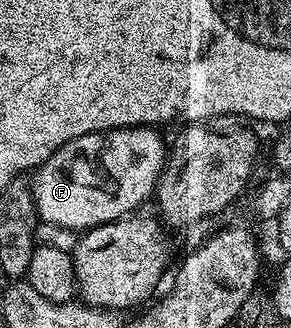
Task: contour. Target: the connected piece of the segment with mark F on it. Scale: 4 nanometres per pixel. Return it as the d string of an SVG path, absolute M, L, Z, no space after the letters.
M126 127L124 129L108 129L102 133L83 135L79 139L71 139L59 151L55 151L41 165L37 166L31 177L33 202L37 208L37 216L42 222L54 225L57 229L77 229L84 231L97 225L106 225L112 221L120 221L130 211L137 211L145 200L154 196L157 180L165 166L167 141L160 137L153 127Z

